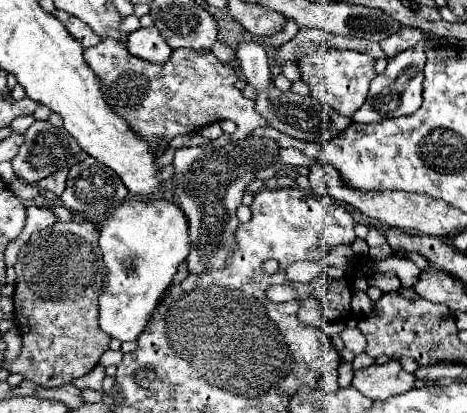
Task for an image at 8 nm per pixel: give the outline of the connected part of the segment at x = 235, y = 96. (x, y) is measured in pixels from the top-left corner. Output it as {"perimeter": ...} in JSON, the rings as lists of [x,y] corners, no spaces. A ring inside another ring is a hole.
{"perimeter":[[[102,39],[96,47],[84,51],[84,59],[102,83],[104,101],[138,137],[148,141],[154,157],[162,157],[166,145],[176,135],[194,133],[214,121],[234,121],[240,139],[248,137],[258,127],[268,127],[268,121],[256,113],[254,99],[246,99],[242,91],[234,87],[238,81],[236,69],[230,63],[218,61],[210,51],[174,49],[168,63],[156,65],[130,55],[116,41]]]}

